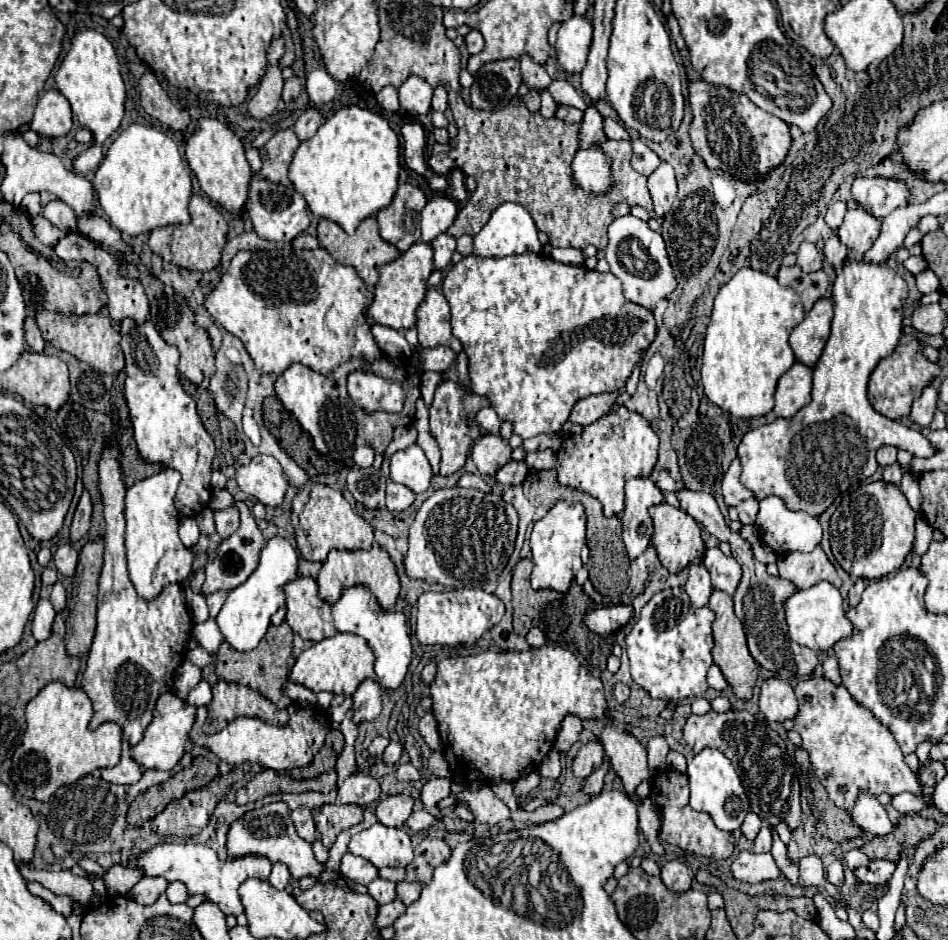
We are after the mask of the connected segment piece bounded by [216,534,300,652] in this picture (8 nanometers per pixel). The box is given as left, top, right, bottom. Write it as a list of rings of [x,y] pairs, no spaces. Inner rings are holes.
[[[278,534],[274,538],[270,538],[260,552],[260,564],[254,570],[254,574],[244,584],[240,584],[238,588],[228,592],[228,598],[226,598],[220,614],[216,616],[216,622],[218,622],[218,628],[220,628],[222,636],[236,650],[246,652],[246,650],[252,650],[252,648],[258,646],[258,642],[266,634],[270,618],[276,614],[276,610],[280,606],[286,606],[282,586],[300,578],[298,570],[300,570],[298,552],[294,550],[294,546]]]

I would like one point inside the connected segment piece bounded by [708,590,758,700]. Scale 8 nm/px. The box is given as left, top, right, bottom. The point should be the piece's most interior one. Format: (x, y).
(730, 652)

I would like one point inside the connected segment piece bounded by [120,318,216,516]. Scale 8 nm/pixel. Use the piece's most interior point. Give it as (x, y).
(167, 428)

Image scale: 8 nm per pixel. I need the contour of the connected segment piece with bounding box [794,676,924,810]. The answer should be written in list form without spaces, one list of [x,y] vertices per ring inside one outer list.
[[[814,676],[798,682],[794,692],[800,704],[794,730],[802,736],[802,748],[810,754],[818,782],[826,788],[828,798],[836,806],[850,810],[860,790],[870,790],[876,796],[882,792],[890,796],[900,792],[924,792],[918,774],[902,762],[904,754],[890,730],[866,708],[858,706],[844,686],[834,686],[830,680]]]

